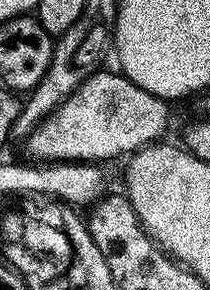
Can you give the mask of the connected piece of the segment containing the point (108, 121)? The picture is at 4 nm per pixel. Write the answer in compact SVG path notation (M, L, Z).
M97 70L82 81L77 91L28 133L25 143L37 162L96 163L133 154L156 143L171 122L172 105L149 94L121 72Z

